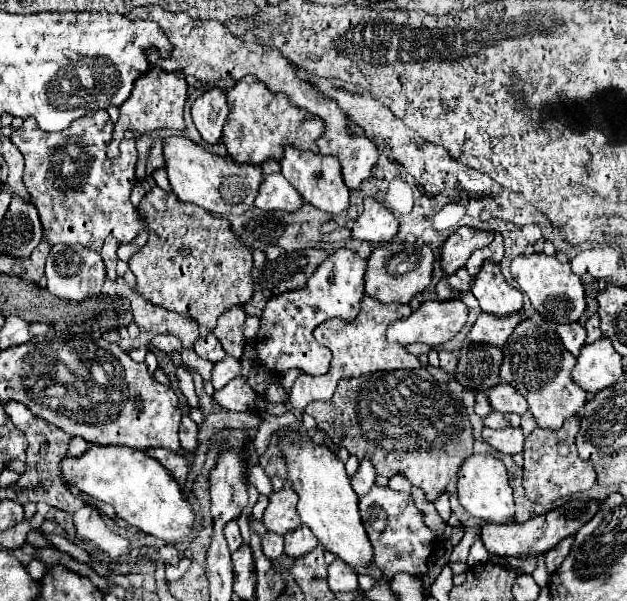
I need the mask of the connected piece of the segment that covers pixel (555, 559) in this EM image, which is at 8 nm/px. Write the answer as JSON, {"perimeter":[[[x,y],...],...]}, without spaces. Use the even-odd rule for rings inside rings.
{"perimeter":[[[568,536],[568,538],[564,538],[558,546],[554,546],[552,550],[546,552],[546,568],[548,568],[550,574],[552,574],[554,570],[558,570],[558,566],[560,566],[562,560],[566,558],[566,554],[570,552],[572,542],[574,542],[574,536]]]}

